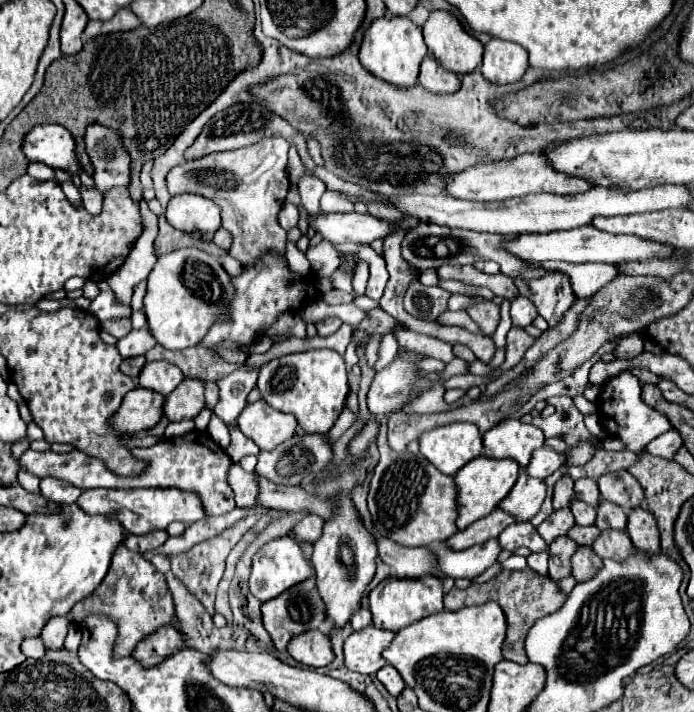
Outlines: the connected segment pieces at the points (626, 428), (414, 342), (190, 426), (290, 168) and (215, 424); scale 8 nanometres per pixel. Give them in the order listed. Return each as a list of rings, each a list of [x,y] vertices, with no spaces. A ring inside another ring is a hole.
[[[630,371],[618,373],[618,377],[610,379],[604,385],[604,389],[602,389],[596,405],[598,405],[598,411],[600,411],[600,423],[602,423],[602,427],[610,435],[614,433],[618,439],[622,439],[626,443],[628,451],[640,453],[648,445],[648,441],[656,439],[658,435],[666,433],[668,429],[672,429],[672,425],[666,419],[666,415],[662,415],[656,409],[644,405],[644,401],[640,399],[640,383],[638,383],[638,379]]]
[[[410,329],[396,331],[394,335],[396,335],[396,341],[398,341],[400,349],[422,353],[426,357],[434,357],[434,359],[440,359],[444,363],[454,359],[452,345],[448,345],[448,343],[444,343],[440,339],[434,339],[434,337],[428,337],[428,335],[420,335],[420,333],[414,333]]]
[[[184,420],[180,422],[170,422],[164,436],[166,438],[174,438],[185,435],[186,433],[195,430],[195,424],[193,420]]]
[[[290,146],[288,152],[287,173],[292,185],[297,185],[300,178],[304,175],[304,166],[294,146]]]
[[[212,411],[212,417],[208,425],[208,432],[214,441],[220,445],[222,449],[226,449],[230,444],[230,434],[228,426]]]

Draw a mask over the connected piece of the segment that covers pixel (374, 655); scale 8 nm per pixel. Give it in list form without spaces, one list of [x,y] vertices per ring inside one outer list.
[[[368,627],[352,633],[344,643],[346,667],[364,675],[376,673],[386,665],[382,651],[390,645],[392,639],[394,639],[392,631],[376,629],[376,627]]]

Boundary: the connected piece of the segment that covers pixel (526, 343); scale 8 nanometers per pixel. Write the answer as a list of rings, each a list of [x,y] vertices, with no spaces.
[[[510,327],[510,331],[508,331],[508,335],[506,335],[506,361],[504,361],[504,365],[502,365],[502,371],[496,373],[496,375],[502,375],[506,369],[514,367],[514,365],[522,359],[524,351],[526,351],[532,343],[534,343],[534,337],[530,337],[524,329]]]

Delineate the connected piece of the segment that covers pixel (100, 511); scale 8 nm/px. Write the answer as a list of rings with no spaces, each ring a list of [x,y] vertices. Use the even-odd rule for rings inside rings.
[[[88,489],[76,499],[76,505],[84,513],[114,517],[128,533],[144,535],[154,529],[166,529],[172,521],[180,521],[184,525],[192,525],[204,519],[204,507],[196,493],[184,493],[180,489]]]

